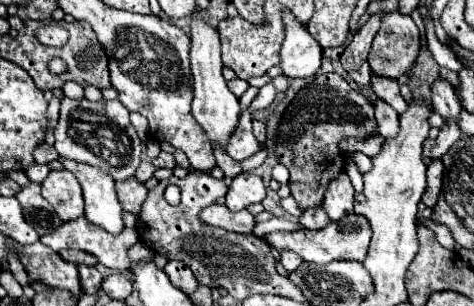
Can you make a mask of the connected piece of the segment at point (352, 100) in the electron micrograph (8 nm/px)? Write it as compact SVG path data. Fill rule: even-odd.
M318 75L312 83L300 89L294 97L294 103L290 103L282 115L276 141L276 155L280 157L280 163L290 171L288 187L296 203L302 209L320 207L330 179L334 179L344 169L344 157L338 149L338 141L346 135L366 139L374 131L374 107L340 75Z

